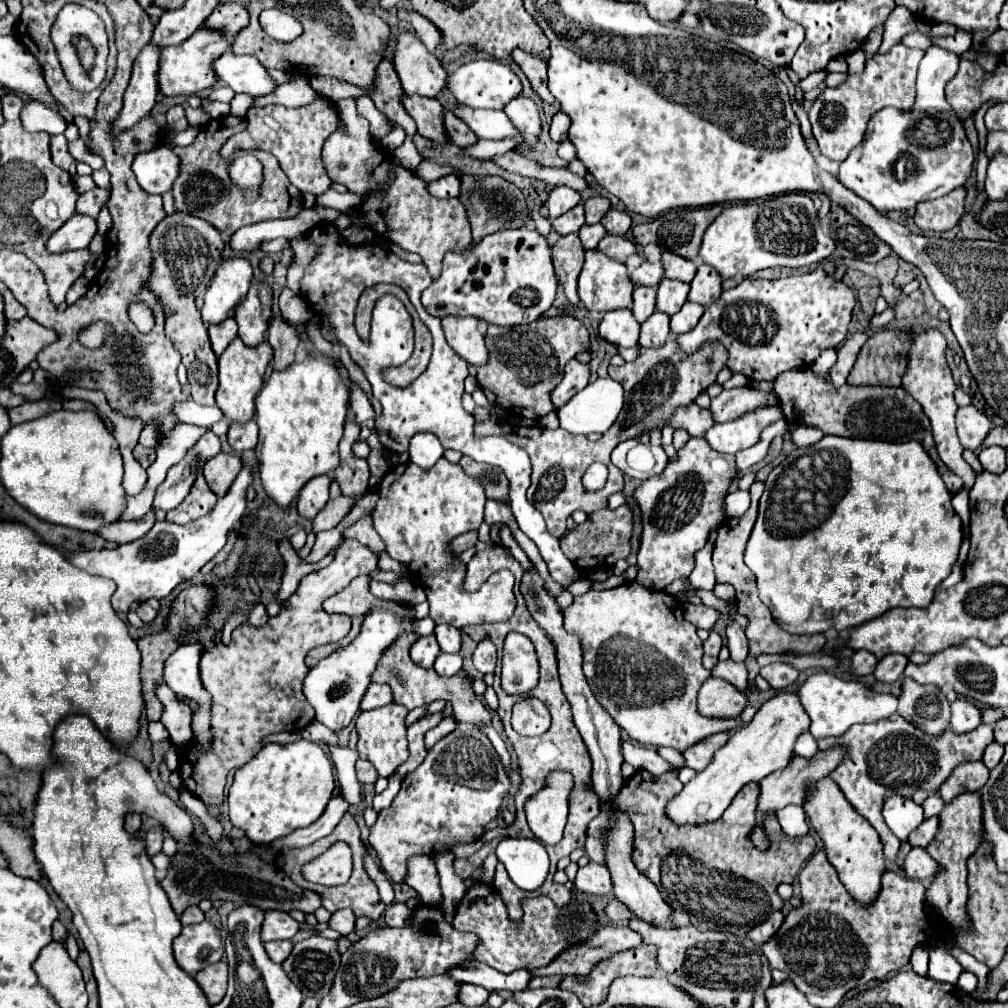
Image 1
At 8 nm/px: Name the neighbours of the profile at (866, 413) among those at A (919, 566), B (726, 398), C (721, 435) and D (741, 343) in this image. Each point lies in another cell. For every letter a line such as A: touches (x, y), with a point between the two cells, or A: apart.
A: touches (923, 448)
B: touches (776, 397)
C: touches (780, 411)
D: touches (790, 370)

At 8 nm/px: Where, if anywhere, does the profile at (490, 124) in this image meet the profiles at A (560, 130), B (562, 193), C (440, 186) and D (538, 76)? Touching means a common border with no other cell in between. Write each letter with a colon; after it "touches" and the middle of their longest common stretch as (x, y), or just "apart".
A: apart
B: apart
C: apart
D: apart

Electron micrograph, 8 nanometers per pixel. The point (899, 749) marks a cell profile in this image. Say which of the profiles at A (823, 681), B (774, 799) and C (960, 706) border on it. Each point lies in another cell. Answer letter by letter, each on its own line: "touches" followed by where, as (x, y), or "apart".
A: touches (866, 723)
B: touches (840, 758)
C: touches (964, 732)

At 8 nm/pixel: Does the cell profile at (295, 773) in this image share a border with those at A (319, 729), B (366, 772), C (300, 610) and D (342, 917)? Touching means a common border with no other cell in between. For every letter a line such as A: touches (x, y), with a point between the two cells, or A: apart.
A: touches (310, 740)
B: apart
C: touches (252, 758)
D: apart

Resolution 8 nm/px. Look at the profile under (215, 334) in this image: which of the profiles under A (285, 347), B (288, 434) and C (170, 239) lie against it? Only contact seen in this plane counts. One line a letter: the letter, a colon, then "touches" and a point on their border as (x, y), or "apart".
A: apart
B: apart
C: touches (210, 342)

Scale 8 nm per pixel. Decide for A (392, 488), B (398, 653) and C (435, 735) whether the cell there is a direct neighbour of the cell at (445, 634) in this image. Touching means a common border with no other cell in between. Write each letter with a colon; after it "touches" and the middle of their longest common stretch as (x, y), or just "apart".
A: touches (450, 624)
B: apart
C: apart

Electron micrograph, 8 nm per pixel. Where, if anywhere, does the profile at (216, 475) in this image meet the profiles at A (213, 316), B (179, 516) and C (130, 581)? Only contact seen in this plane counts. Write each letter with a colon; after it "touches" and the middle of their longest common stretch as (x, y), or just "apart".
A: apart
B: touches (207, 483)
C: touches (231, 484)

